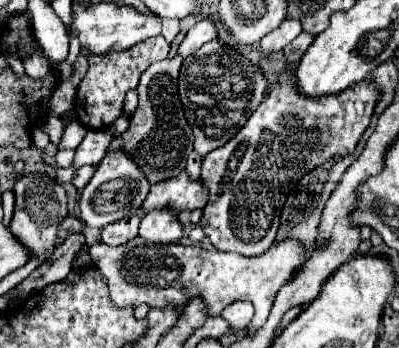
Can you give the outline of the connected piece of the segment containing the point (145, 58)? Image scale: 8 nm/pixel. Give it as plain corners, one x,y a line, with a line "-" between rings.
154,36
154,38
148,38
128,50
122,50
122,52
114,52
114,54
92,54
88,52
88,72
86,76
82,78
80,86
78,86
78,92
76,92
76,118
86,126
86,128
92,128
92,130
100,130
100,128
106,128
110,124
114,124
114,120
122,114
122,104
124,104
124,96
128,90
136,88
138,86
138,80
142,76
142,72
158,62
158,60
164,60
168,58
170,54
170,42
164,40
164,36

